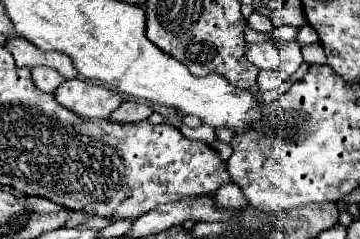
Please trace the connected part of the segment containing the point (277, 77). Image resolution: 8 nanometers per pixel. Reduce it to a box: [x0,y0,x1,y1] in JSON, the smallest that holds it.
[257,70,289,92]

